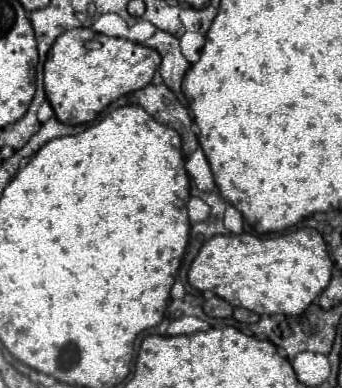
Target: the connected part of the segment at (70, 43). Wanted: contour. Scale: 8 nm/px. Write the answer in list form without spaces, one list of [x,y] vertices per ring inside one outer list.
[[[91,28],[63,32],[45,62],[45,94],[57,118],[65,124],[93,122],[121,94],[129,94],[151,82],[161,64],[159,52],[127,38],[111,38]]]

